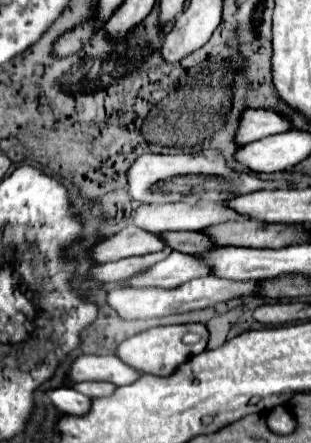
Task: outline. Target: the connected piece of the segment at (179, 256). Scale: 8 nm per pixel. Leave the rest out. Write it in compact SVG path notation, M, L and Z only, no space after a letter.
M172 251L164 261L156 263L148 271L132 277L126 285L172 289L190 279L208 277L208 275L212 275L212 269L208 269L208 265L204 265L202 257L192 257L190 253Z

